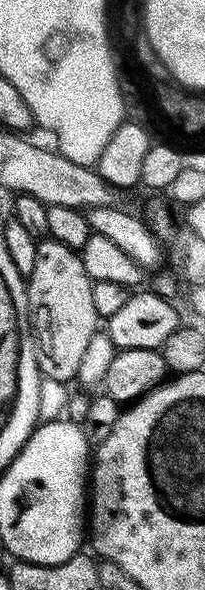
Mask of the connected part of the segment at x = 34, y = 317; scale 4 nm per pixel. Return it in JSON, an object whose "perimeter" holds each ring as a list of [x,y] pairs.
{"perimeter":[[[45,237],[36,248],[36,268],[25,279],[28,308],[30,309],[30,329],[34,335],[34,349],[38,351],[38,372],[43,378],[73,383],[80,372],[80,359],[83,358],[88,343],[94,334],[99,333],[100,319],[92,301],[92,288],[88,272],[82,263],[79,251],[60,244],[60,240]]]}

